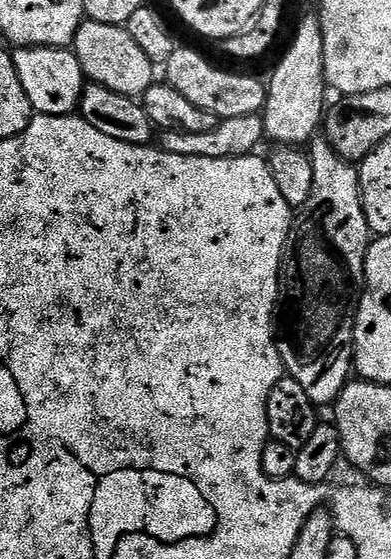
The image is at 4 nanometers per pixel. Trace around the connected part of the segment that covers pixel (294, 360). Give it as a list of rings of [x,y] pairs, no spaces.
[[[326,140],[312,141],[309,153],[313,164],[313,192],[306,204],[307,219],[300,226],[298,223],[293,249],[286,259],[285,273],[281,278],[281,329],[277,341],[284,371],[297,380],[301,388],[305,388],[315,407],[323,408],[339,401],[341,392],[353,374],[355,317],[359,311],[359,301],[363,299],[363,288],[367,284],[365,260],[373,235],[365,216],[358,169],[346,162]]]

